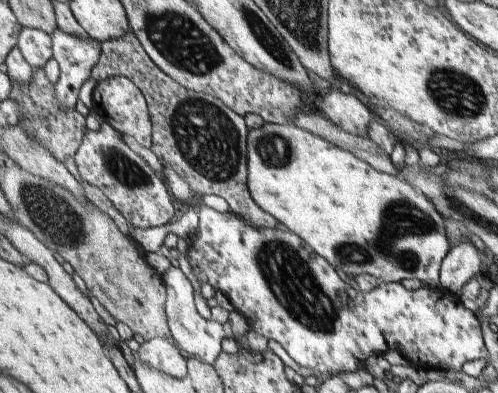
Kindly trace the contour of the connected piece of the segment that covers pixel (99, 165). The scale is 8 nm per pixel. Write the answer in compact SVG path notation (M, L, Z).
M101 121L98 131L86 130L82 145L72 157L83 181L98 187L120 211L128 224L139 229L164 226L176 215L172 197L164 181L150 169L150 165L123 141L122 135L108 123Z

